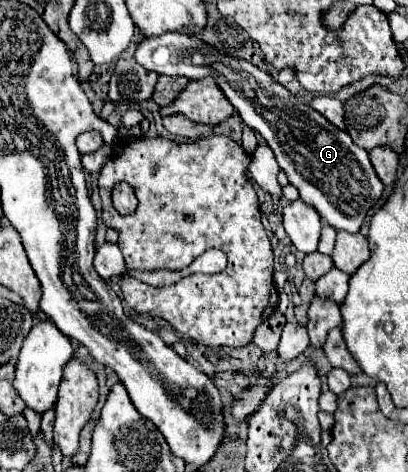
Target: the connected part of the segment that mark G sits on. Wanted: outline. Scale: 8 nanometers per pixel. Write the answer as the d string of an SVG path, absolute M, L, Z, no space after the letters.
M175 32L145 38L137 46L135 60L157 74L187 76L189 80L213 76L243 122L261 134L275 152L281 170L299 190L301 200L311 204L335 230L359 232L367 212L383 194L383 182L371 166L369 152L359 148L345 130L337 130L317 110L291 96L285 86L275 82L265 70L241 58L233 60L225 54L207 54L205 44L197 38Z

